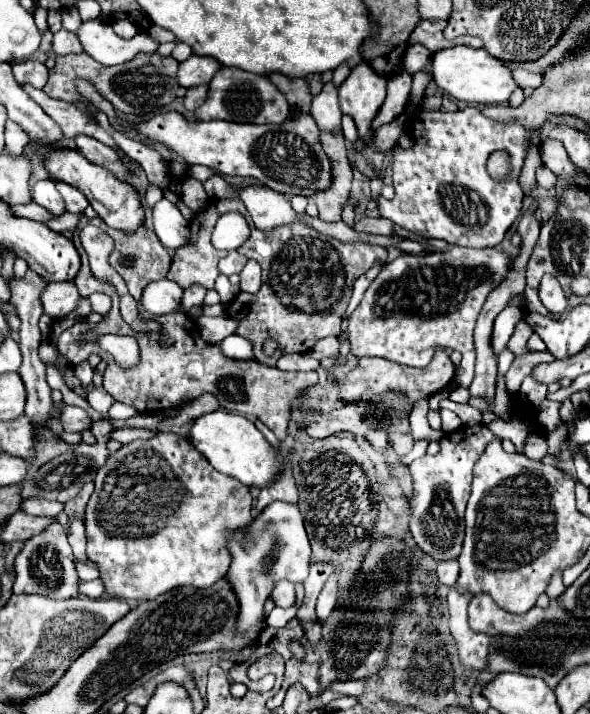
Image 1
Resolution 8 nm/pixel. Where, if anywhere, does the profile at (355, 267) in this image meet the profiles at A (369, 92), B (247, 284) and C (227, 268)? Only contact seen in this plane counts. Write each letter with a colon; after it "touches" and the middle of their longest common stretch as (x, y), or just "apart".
A: apart
B: touches (261, 277)
C: touches (242, 254)

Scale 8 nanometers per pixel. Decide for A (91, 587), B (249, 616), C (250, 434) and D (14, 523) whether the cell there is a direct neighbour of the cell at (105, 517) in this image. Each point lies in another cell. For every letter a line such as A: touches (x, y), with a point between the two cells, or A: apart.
A: touches (103, 583)
B: touches (227, 546)
C: touches (213, 466)
D: apart

